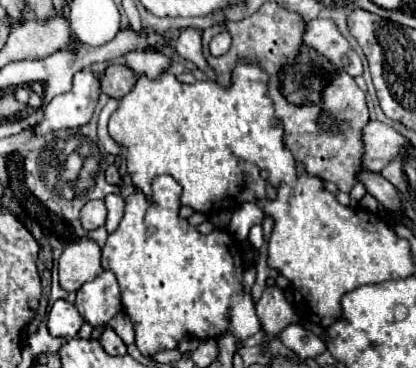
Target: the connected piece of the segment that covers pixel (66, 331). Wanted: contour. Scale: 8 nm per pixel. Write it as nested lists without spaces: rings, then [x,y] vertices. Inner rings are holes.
[[[58,299],[52,305],[52,309],[48,313],[48,329],[52,335],[70,339],[70,337],[78,335],[82,325],[84,325],[84,319],[72,303],[68,303],[66,299]]]

